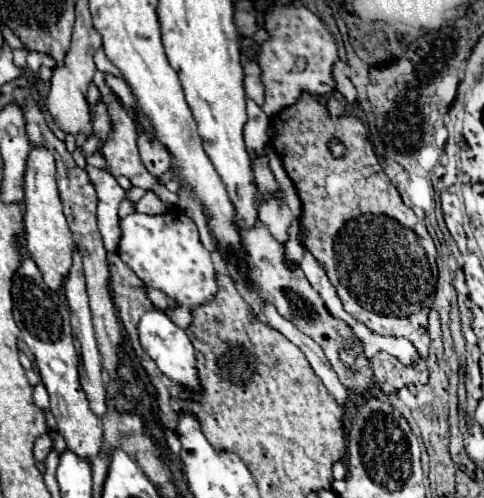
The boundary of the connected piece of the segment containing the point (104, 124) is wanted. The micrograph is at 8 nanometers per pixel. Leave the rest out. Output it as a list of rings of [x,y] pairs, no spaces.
[[[99,102],[95,106],[95,120],[93,120],[93,132],[99,136],[101,142],[107,140],[107,134],[109,134],[109,116],[105,112],[105,106],[103,102]]]

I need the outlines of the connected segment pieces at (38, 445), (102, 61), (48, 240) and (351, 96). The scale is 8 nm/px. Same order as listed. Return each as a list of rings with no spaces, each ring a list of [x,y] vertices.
[[[39,436],[37,440],[35,440],[35,446],[33,446],[33,454],[35,454],[35,460],[37,460],[37,468],[43,472],[45,470],[45,456],[49,454],[49,450],[51,450],[51,446],[53,446],[53,442],[51,442],[51,438],[49,436]]]
[[[97,50],[95,52],[95,66],[99,70],[103,70],[103,72],[109,72],[109,74],[117,76],[117,78],[123,78],[123,74],[119,72],[119,68],[115,68],[115,64],[111,64],[111,60],[107,60],[107,56],[105,56],[103,50]]]
[[[31,146],[27,158],[27,172],[25,172],[25,236],[27,236],[27,252],[35,260],[37,268],[45,284],[51,290],[57,290],[71,266],[71,252],[73,240],[71,232],[63,214],[63,204],[59,198],[57,182],[55,182],[55,160],[47,148]]]
[[[337,60],[337,62],[333,64],[333,80],[335,80],[335,88],[337,88],[349,102],[355,102],[355,100],[357,100],[357,92],[355,92],[355,88],[353,88],[351,80],[343,74],[343,62],[341,62],[341,60]]]

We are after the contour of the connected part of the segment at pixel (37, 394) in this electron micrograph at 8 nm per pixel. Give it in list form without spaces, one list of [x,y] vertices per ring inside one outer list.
[[[39,382],[37,386],[33,386],[33,402],[41,408],[41,410],[45,410],[45,408],[49,408],[49,398],[47,398],[47,390],[45,390],[45,386]]]

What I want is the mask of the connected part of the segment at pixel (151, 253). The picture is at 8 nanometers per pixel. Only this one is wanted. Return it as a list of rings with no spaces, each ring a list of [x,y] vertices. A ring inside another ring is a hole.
[[[173,210],[159,216],[147,214],[129,214],[121,218],[121,238],[117,254],[119,258],[151,288],[165,292],[171,298],[177,298],[181,306],[167,310],[167,316],[181,326],[187,328],[191,322],[191,310],[199,304],[209,302],[215,292],[215,270],[211,264],[211,254],[201,246],[197,226],[191,218],[187,218],[181,210]]]

